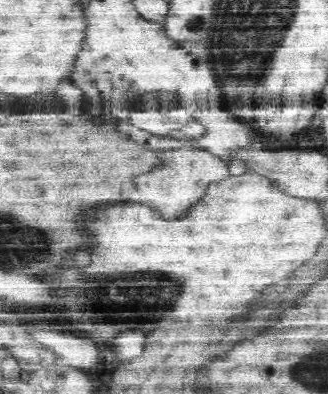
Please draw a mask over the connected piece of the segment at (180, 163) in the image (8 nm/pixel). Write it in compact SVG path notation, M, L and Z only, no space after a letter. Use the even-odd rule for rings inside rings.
M183 147L180 149L159 152L165 158L163 168L153 169L149 174L141 174L135 178L137 190L143 192L145 198L137 202L149 204L161 212L163 218L185 218L187 212L205 196L205 190L211 182L225 180L229 174L229 165L223 159L203 149Z

